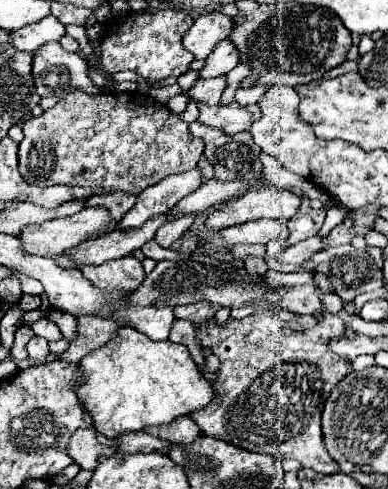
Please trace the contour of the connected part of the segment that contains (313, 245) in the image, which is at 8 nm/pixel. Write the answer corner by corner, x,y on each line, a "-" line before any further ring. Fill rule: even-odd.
315,235
315,237
309,237
301,243
295,243
291,247
287,247
281,255
279,255
279,261
283,263
303,263
311,257
311,253
319,251
321,247
325,245
325,237
321,235

